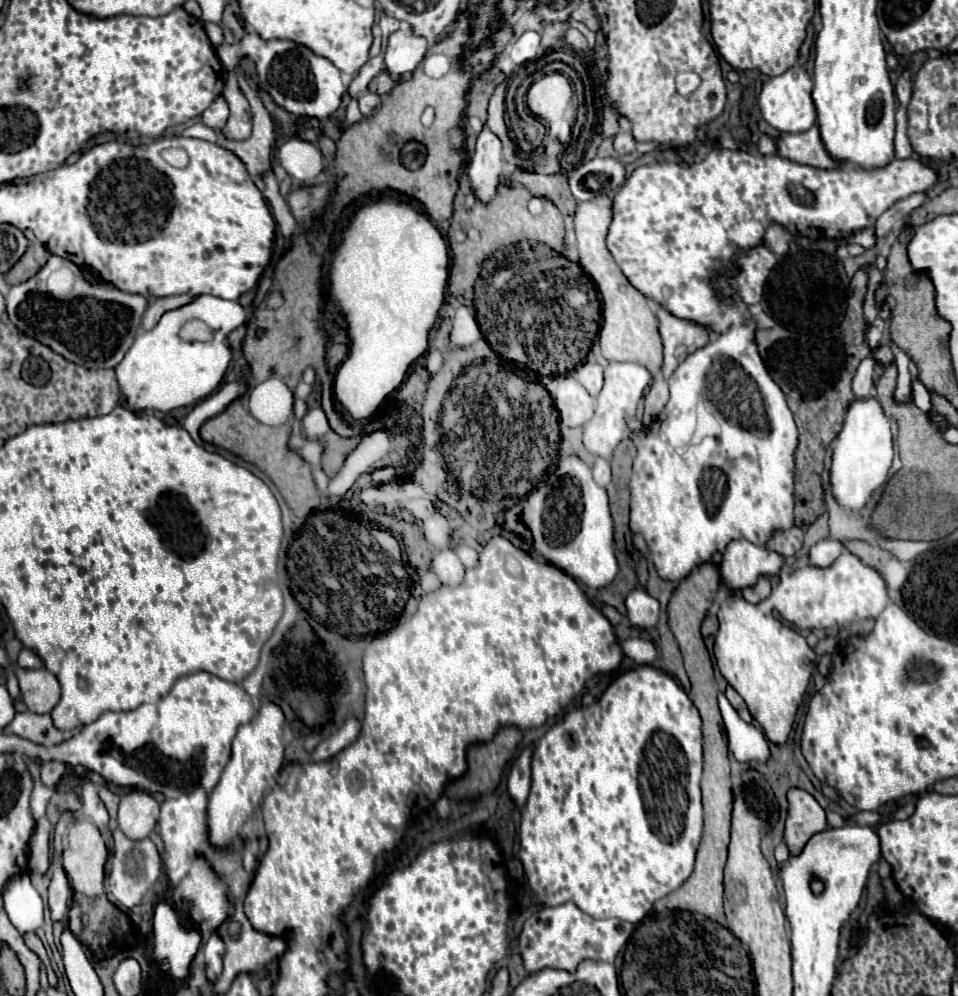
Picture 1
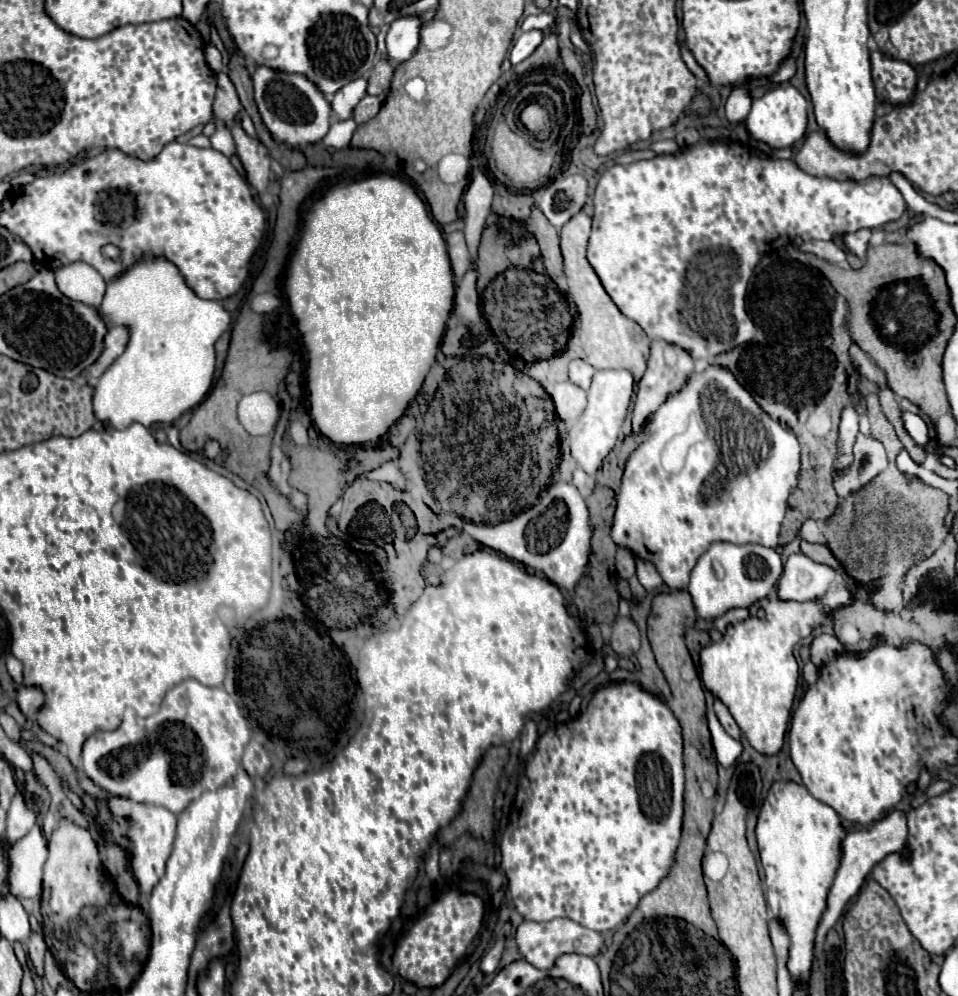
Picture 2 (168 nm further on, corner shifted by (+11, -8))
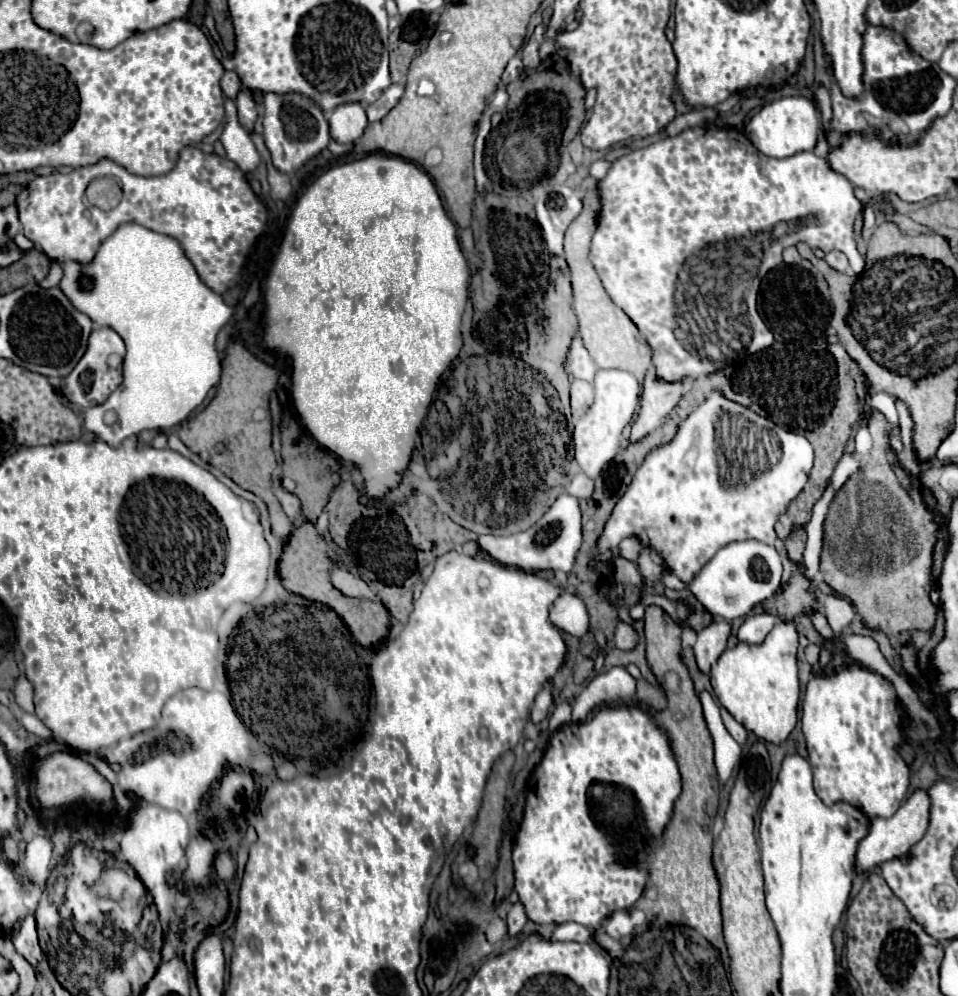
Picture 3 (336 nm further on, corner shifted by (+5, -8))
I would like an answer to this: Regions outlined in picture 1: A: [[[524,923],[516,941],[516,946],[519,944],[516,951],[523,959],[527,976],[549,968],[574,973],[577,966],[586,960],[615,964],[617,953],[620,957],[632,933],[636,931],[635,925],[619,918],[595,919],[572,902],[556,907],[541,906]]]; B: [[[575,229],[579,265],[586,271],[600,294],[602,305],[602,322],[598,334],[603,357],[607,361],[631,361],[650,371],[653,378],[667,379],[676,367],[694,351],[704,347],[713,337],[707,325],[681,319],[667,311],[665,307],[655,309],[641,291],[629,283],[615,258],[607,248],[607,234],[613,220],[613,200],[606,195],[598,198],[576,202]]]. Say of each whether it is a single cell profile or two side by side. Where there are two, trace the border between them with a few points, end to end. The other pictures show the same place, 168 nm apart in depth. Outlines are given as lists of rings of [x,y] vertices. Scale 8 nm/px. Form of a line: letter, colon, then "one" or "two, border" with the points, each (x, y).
A: one
B: two, border (655, 309), (657, 330), (663, 348), (661, 376)

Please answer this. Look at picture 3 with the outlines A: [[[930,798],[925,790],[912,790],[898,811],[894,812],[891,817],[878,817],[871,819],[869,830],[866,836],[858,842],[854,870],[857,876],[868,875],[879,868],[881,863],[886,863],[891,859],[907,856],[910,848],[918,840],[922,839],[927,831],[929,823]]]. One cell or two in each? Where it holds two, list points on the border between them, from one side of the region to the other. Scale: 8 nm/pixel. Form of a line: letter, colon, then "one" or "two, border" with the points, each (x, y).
A: one

